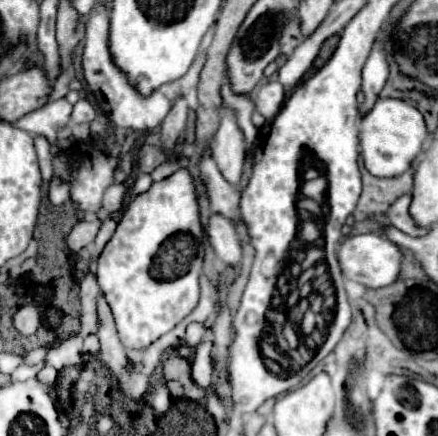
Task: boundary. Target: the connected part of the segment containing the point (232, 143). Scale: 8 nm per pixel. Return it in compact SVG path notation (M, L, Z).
M230 111L224 113L224 119L216 131L212 155L224 179L234 187L240 187L240 177L244 169L244 159L246 159L244 135Z

